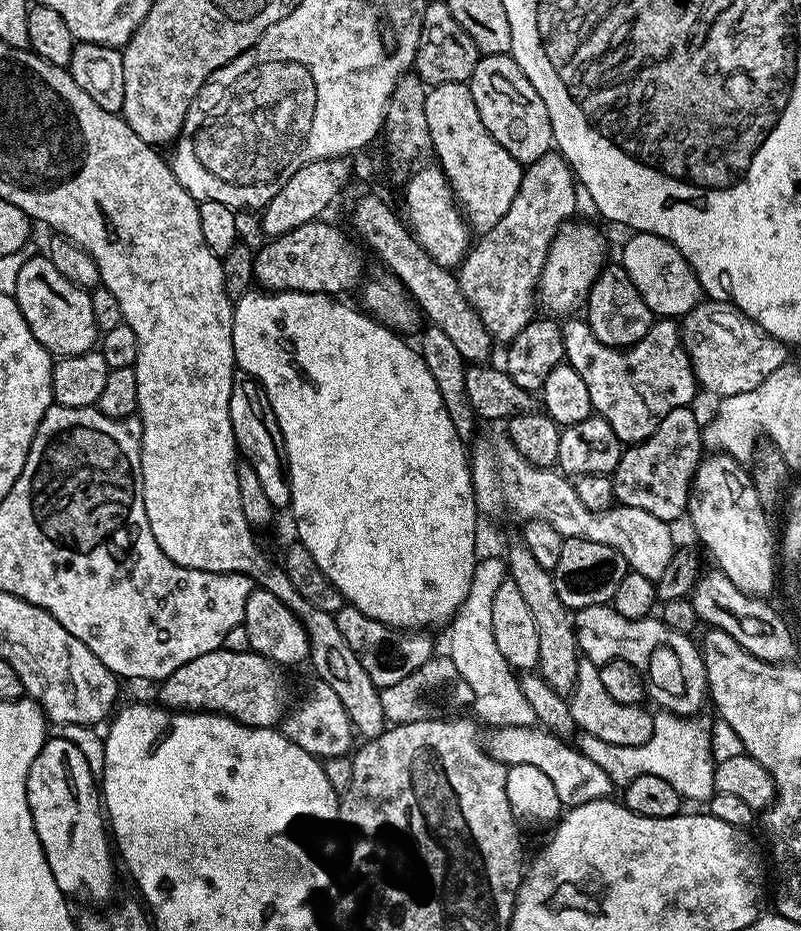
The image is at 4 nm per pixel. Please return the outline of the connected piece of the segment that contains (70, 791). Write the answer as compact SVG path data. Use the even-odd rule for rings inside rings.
M59 734L45 740L42 750L38 750L38 758L34 758L28 771L26 798L34 830L38 834L38 842L42 842L44 857L50 866L50 874L54 874L54 882L58 882L58 890L73 897L85 896L96 903L93 905L103 905L100 903L110 899L112 891L116 888L115 882L112 881L114 848L110 843L109 829L106 827L106 813L102 807L102 793L98 787L98 780L90 770L86 758L82 758L82 750L78 750L74 742L64 740Z

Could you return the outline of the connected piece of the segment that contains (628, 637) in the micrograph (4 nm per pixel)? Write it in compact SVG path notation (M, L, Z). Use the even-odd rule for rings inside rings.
M611 603L599 604L598 606L586 606L575 613L574 623L576 625L576 644L579 646L583 659L595 664L607 664L610 660L625 660L630 662L640 671L644 677L647 688L646 696L650 701L660 704L663 711L675 712L678 716L695 717L696 712L703 706L708 696L708 679L704 669L704 657L700 655L697 641L687 632L679 632L664 624L660 618L645 618L642 620L631 620L622 618L618 610Z

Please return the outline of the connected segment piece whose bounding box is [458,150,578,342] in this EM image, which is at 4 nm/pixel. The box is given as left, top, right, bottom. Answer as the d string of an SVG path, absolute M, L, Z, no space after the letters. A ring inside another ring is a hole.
M559 151L547 152L527 165L518 194L514 194L514 202L510 202L510 210L502 214L494 230L483 233L469 247L467 256L460 263L458 279L462 294L478 318L482 318L493 341L513 340L518 330L534 319L535 312L532 311L538 308L536 291L550 246L562 225L577 215L577 183L572 167Z

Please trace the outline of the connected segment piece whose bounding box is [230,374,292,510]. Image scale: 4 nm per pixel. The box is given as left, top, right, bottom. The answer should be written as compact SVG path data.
M238 374L234 378L234 386L230 394L230 422L234 430L239 455L250 466L254 466L254 474L258 474L258 479L262 481L264 493L266 498L270 498L273 509L287 509L292 503L292 484L288 480L288 460L284 457L282 430L278 426L278 418L274 414L274 410L268 405L268 397L264 395L260 382L254 377L247 374Z

